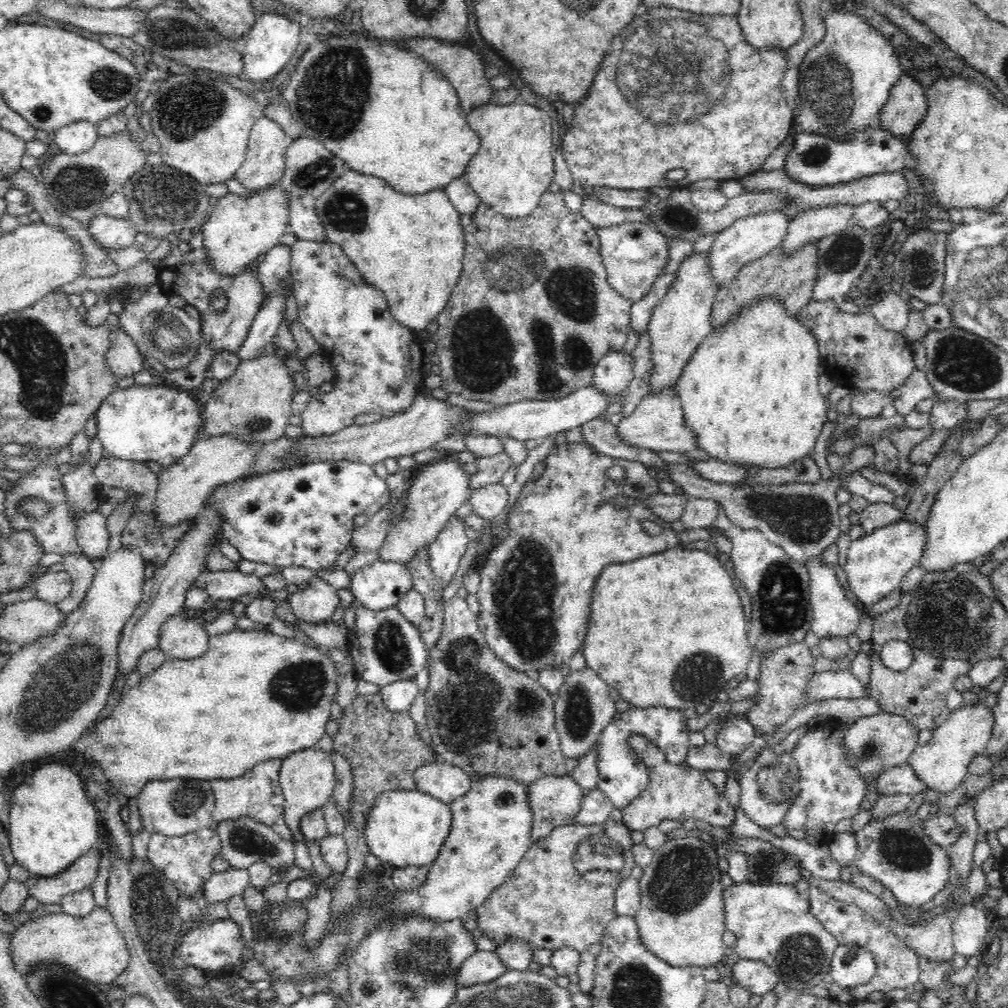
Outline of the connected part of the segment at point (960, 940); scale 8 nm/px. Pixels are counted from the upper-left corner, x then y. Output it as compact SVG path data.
M975 902L964 904L961 910L958 910L957 916L952 918L952 945L954 945L955 952L962 956L979 956L982 952L982 945L986 934L988 934L988 926L986 925L992 916L985 910L978 908Z

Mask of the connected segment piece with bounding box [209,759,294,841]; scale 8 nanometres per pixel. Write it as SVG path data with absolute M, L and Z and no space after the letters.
M270 759L255 764L246 774L231 779L214 779L209 781L215 796L213 820L222 820L249 816L260 823L269 825L283 840L293 841L294 833L286 824L285 802L279 783L279 774L283 759Z

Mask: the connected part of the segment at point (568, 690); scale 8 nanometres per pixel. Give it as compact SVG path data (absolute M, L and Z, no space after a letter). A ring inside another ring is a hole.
M587 664L580 670L570 670L564 675L554 700L554 712L555 729L561 740L562 752L567 758L577 759L586 754L617 713L615 702L608 694L609 687Z

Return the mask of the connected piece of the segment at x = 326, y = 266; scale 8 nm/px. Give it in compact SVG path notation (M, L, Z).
M298 239L291 247L289 276L293 281L292 292L298 304L298 319L322 345L325 357L336 371L334 390L312 392L308 407L301 413L305 436L318 438L334 434L352 425L358 414L374 412L382 413L382 417L390 417L407 410L414 402L414 396L424 386L422 360L429 348L418 334L392 316L384 292L368 284L342 247L332 241Z

